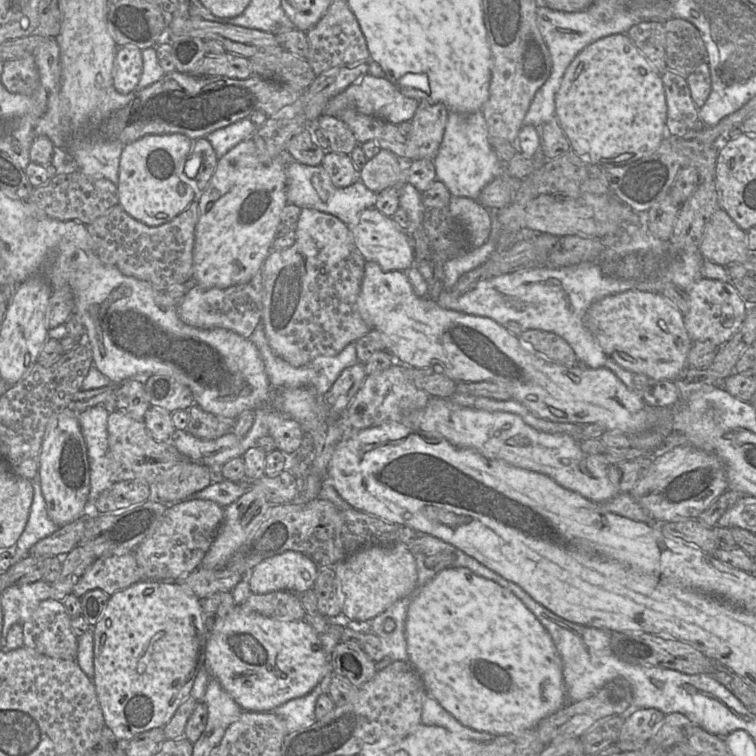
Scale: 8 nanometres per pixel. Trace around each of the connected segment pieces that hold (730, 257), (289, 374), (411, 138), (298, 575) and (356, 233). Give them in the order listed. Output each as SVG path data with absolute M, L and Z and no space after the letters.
M721 207L706 223L699 250L705 260L723 266L743 264L752 254L747 246L747 232Z
M261 322L257 324L248 339L257 348L264 363L268 380L271 386L275 389L309 388L318 396L323 397L344 369L351 367L356 363L360 363L357 359L355 343L350 343L335 356L318 356L313 361L303 366L291 366L289 363L277 356L271 349L266 338L264 326Z
M419 100L418 108L411 120L411 131L406 136L408 161L435 157L444 136L449 112L444 103Z
M286 551L256 565L248 574L252 594L302 592L313 587L319 567L307 556Z
M375 207L360 213L358 223L350 227L355 246L365 261L377 263L384 272L406 272L414 265L415 256L407 233L401 230L391 217L385 216Z

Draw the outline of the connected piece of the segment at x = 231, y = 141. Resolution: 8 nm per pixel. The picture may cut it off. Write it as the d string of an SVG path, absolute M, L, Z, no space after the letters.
M246 117L226 127L215 130L205 137L212 145L219 159L240 142L251 139L256 129L257 127Z

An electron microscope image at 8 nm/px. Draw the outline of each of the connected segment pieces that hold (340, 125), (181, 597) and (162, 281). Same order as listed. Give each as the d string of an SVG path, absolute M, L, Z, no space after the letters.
M321 114L315 124L329 141L327 151L349 155L358 144L350 128L338 117Z
M141 580L115 592L107 602L101 619L94 626L94 678L96 694L106 726L120 740L132 740L140 733L164 727L173 717L180 704L191 694L199 670L204 666L208 631L203 623L200 600L185 584L176 581Z
M198 201L171 221L149 227L128 215L117 204L107 213L87 225L94 249L106 265L117 268L122 274L146 281L159 291L176 284L184 284L193 275L193 246L198 219Z

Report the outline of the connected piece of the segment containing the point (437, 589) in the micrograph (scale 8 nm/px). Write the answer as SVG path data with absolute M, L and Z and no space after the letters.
M460 567L441 570L423 587L416 588L409 596L411 596L411 602L408 606L405 623L408 662L420 675L426 692L461 724L490 734L522 733L526 730L536 729L542 719L555 713L568 703L561 657L549 633L535 615L513 593L492 580L474 574L468 568Z

